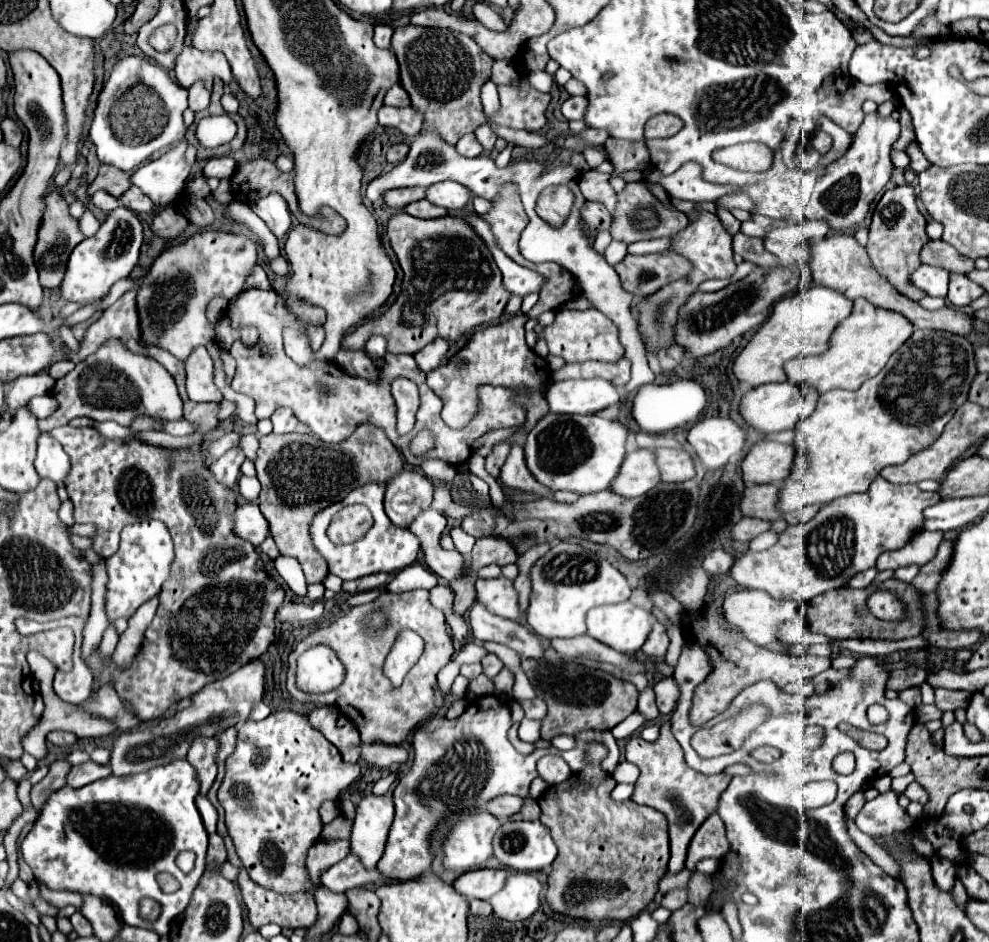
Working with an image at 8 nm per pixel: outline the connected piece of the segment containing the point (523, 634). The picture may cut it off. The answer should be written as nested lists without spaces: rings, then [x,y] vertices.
[[[476,601],[472,611],[470,611],[470,627],[472,627],[472,635],[480,641],[496,641],[502,645],[508,645],[510,649],[514,649],[520,657],[542,657],[544,647],[540,643],[540,639],[526,629],[524,625],[504,619],[504,617],[496,617],[490,611],[484,611],[484,607]]]

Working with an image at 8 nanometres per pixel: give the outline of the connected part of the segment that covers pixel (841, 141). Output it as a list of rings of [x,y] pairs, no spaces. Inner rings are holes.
[[[816,115],[816,127],[822,129],[822,131],[826,131],[828,135],[832,135],[832,139],[834,139],[832,151],[828,151],[828,153],[824,155],[824,163],[828,163],[828,161],[832,161],[832,159],[838,159],[838,157],[844,155],[846,149],[852,145],[852,137],[850,137],[846,131],[842,131],[836,123],[828,121],[824,115]]]

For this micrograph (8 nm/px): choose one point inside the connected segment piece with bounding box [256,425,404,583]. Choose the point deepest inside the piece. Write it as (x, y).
(300, 474)

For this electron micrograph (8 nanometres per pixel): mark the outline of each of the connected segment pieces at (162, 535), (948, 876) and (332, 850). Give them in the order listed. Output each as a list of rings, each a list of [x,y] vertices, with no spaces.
[[[144,519],[124,527],[120,549],[106,559],[108,583],[106,583],[104,611],[108,621],[116,621],[118,617],[130,619],[142,603],[158,595],[162,583],[168,579],[172,559],[174,559],[172,537],[168,535],[168,529],[164,527],[164,523],[154,519]]]
[[[934,855],[934,857],[930,859],[930,863],[932,863],[932,877],[934,877],[934,883],[936,883],[940,889],[950,891],[952,885],[954,885],[956,867],[954,867],[950,861],[942,859],[940,855]]]
[[[349,839],[332,842],[318,840],[310,847],[306,865],[308,865],[308,869],[310,869],[314,889],[320,887],[320,881],[318,881],[320,871],[324,871],[324,869],[328,869],[328,867],[334,865],[334,863],[338,863],[338,861],[344,859],[348,853],[350,853]]]

